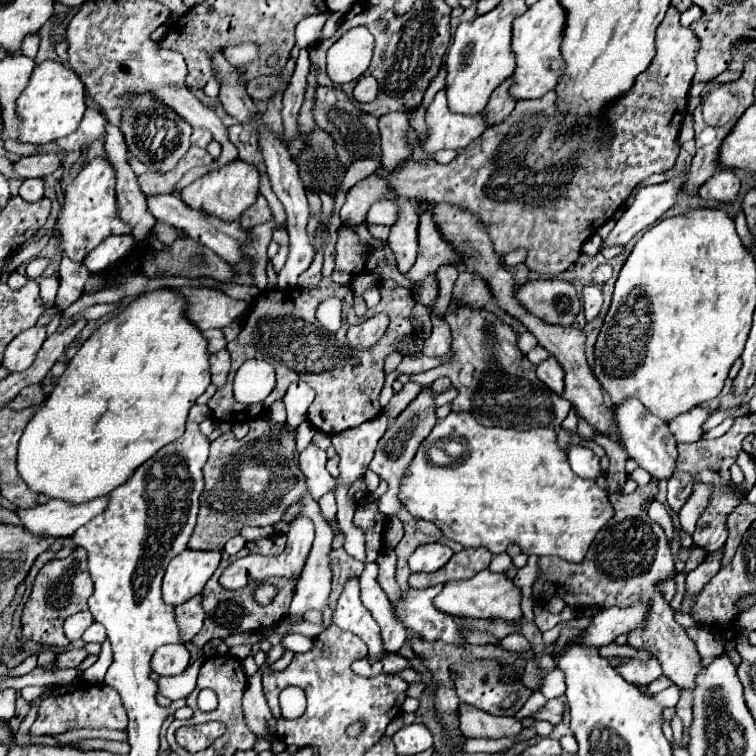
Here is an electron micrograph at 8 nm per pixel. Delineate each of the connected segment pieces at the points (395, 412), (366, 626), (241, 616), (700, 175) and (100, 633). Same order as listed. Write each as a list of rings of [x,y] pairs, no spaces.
[[[408,381],[408,383],[402,387],[402,391],[394,393],[394,397],[390,399],[390,403],[384,407],[384,413],[386,413],[390,419],[398,417],[398,415],[416,399],[416,395],[418,395],[420,391],[422,391],[422,385],[420,385],[420,383]]]
[[[350,579],[350,583],[346,583],[338,599],[338,607],[334,611],[334,625],[358,635],[368,645],[368,657],[366,657],[368,663],[376,663],[384,655],[388,655],[388,651],[382,645],[378,623],[360,601],[358,579]]]
[[[218,569],[212,579],[206,583],[204,587],[204,611],[206,611],[206,619],[204,619],[204,627],[202,631],[192,639],[194,645],[204,647],[204,643],[208,643],[214,637],[228,637],[230,631],[258,631],[258,629],[266,629],[272,627],[272,623],[278,623],[282,619],[288,617],[288,605],[292,601],[292,595],[296,591],[296,579],[286,579],[286,577],[278,577],[278,579],[270,579],[270,583],[276,587],[276,597],[268,603],[268,605],[260,605],[254,599],[254,585],[242,587],[242,589],[234,589],[228,591],[218,583],[218,573],[222,569]]]
[[[700,105],[694,111],[694,131],[696,131],[696,155],[690,165],[690,183],[686,183],[686,193],[694,193],[706,179],[710,179],[718,169],[718,153],[722,141],[728,137],[740,115],[722,127],[710,127],[702,119]]]
[[[92,623],[88,629],[86,629],[86,633],[84,633],[84,637],[81,637],[82,641],[96,641],[96,643],[104,643],[106,641],[106,631],[104,631],[104,627],[100,625],[100,623]]]

